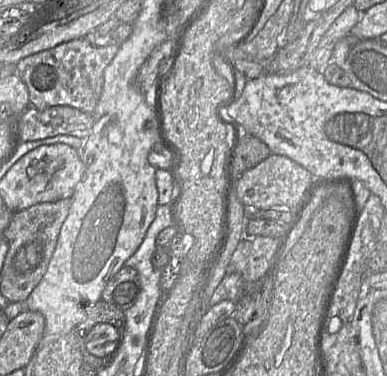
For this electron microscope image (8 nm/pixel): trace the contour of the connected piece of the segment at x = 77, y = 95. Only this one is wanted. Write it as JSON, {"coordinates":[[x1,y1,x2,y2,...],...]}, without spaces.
{"coordinates":[[85,38,75,39,32,54,17,63,17,75,29,91,30,106,44,111,52,106,71,106,93,113,103,89,104,70,121,45,97,47]]}

